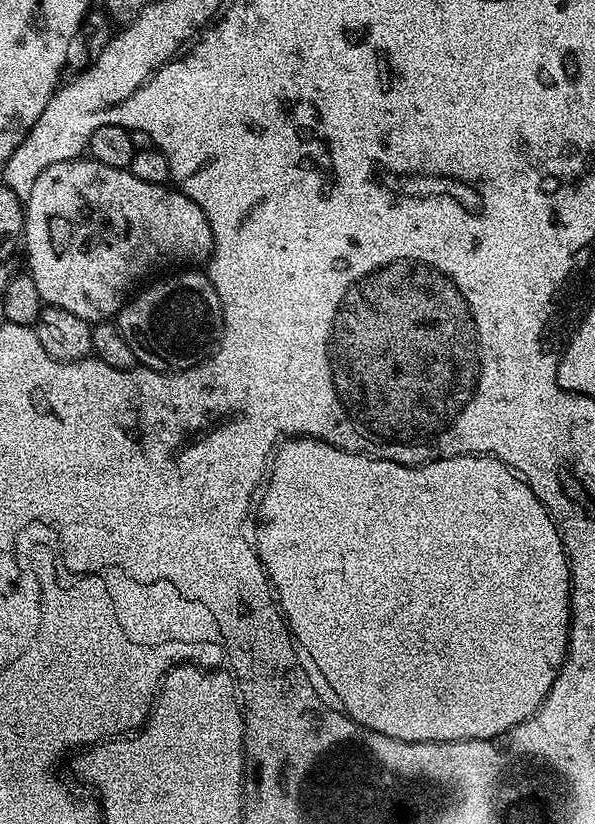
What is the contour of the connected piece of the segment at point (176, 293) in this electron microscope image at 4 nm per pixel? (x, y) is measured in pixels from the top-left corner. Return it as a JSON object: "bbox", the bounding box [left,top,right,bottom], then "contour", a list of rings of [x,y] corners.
{"bbox":[114,270,224,374],"contour":[[[180,270],[177,272],[180,273],[173,280],[160,280],[157,284],[150,285],[149,288],[141,287],[121,307],[114,320],[116,327],[120,329],[122,338],[126,338],[130,350],[134,350],[137,365],[152,368],[155,372],[169,374],[181,372],[207,360],[216,345],[219,344],[220,334],[224,330],[222,302],[214,290],[212,281],[200,270]]]}

